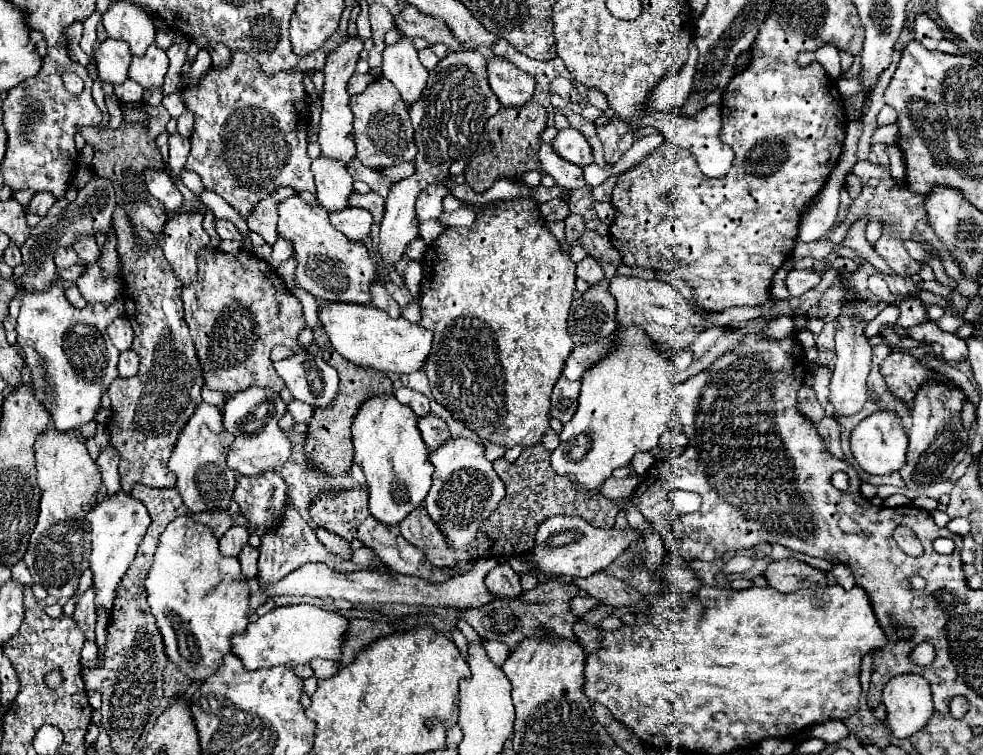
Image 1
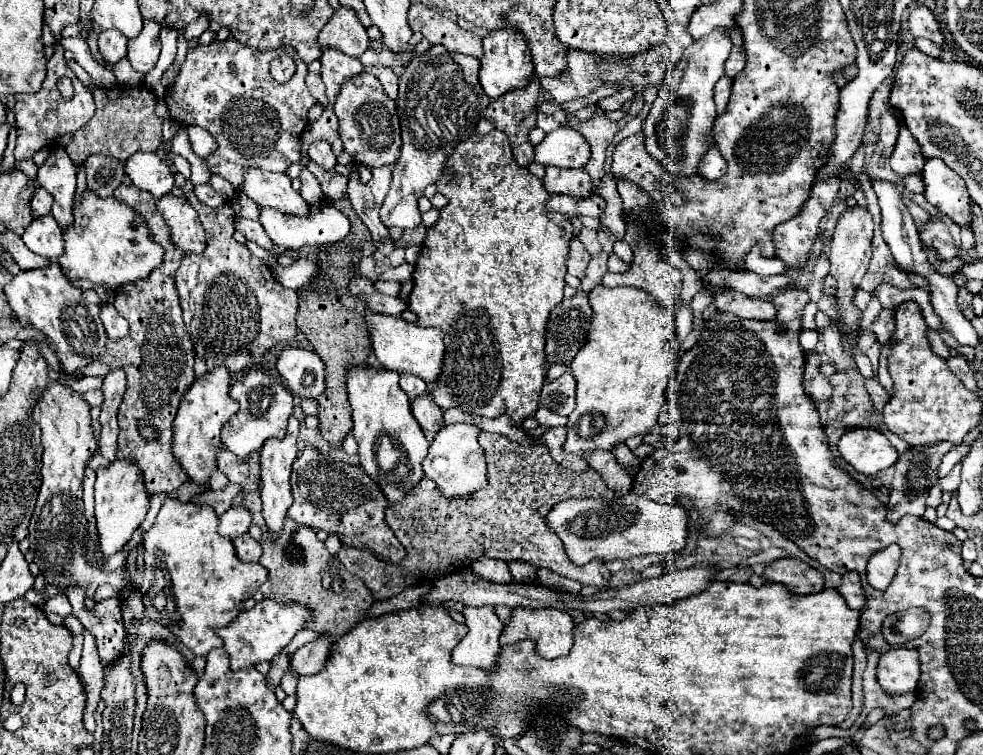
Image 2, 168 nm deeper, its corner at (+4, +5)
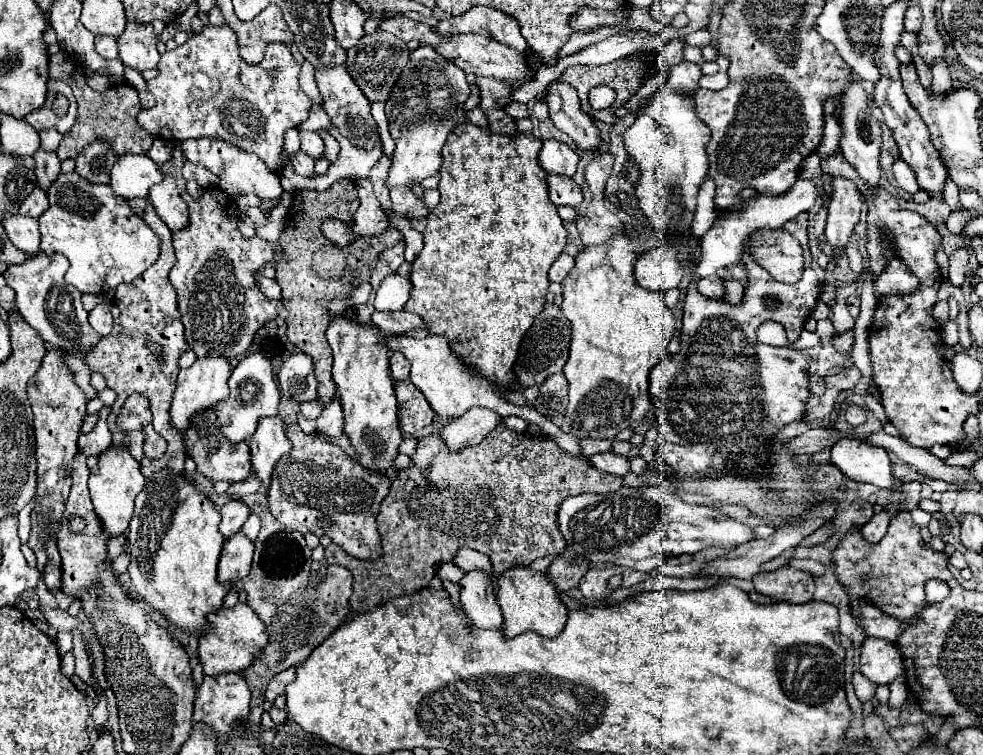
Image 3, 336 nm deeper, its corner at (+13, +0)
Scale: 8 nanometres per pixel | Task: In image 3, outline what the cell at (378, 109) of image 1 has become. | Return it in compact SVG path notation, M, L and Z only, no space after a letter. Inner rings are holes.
M333 66L333 68L319 68L315 72L315 80L319 86L319 92L323 96L323 110L327 112L327 116L331 118L331 122L335 124L335 128L357 148L369 150L373 146L377 146L377 142L381 142L379 136L379 128L377 122L371 116L371 102L365 98L365 94L361 92L361 88L353 82L353 78L349 78L349 72L345 70L345 66Z

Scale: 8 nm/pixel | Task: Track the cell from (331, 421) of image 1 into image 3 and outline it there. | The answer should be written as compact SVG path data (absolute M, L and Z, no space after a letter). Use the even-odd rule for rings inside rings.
M287 228L281 232L279 244L283 248L283 256L277 264L275 280L283 288L283 304L287 310L287 336L297 348L313 358L315 378L319 382L317 402L323 408L337 398L335 382L331 378L333 354L325 338L325 330L333 320L333 314L329 312L329 302L335 298L349 298L359 284L369 282L371 272L377 264L377 256L401 240L401 232L395 228L387 228L387 234L381 236L361 236L361 240L355 240L347 246L339 246L329 240L295 240L295 234L287 234Z

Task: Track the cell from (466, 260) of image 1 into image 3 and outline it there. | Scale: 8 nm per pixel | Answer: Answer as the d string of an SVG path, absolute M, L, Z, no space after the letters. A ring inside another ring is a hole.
M471 122L459 124L443 146L441 180L437 186L441 202L427 216L423 250L417 254L409 276L413 288L405 310L421 316L429 334L445 336L465 366L503 392L515 388L513 362L517 360L521 338L533 324L533 318L545 308L549 266L567 244L567 230L557 216L557 206L547 198L547 172L537 162L539 148L541 140L533 134L507 138L491 134L487 128L477 128Z

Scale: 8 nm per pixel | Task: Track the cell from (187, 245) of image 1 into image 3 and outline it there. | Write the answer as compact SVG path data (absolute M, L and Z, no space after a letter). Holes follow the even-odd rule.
M171 176L165 178L161 184L153 186L153 190L149 194L149 200L155 206L157 216L167 224L167 228L171 232L183 230L187 226L187 222L189 222L187 204L179 196L175 180Z

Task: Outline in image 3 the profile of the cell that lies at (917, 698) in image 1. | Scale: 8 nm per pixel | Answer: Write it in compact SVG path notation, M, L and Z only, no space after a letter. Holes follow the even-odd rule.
M865 638L861 646L861 674L873 684L891 684L895 678L903 676L905 666L901 654L889 640Z

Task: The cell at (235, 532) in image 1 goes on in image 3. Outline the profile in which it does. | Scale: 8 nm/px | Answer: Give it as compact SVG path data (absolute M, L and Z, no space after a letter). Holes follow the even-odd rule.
M239 500L227 502L219 512L221 512L219 532L221 532L225 538L237 534L237 532L241 530L241 526L245 524L245 520L249 518L249 514L251 514L249 508L247 508L243 502L239 502Z

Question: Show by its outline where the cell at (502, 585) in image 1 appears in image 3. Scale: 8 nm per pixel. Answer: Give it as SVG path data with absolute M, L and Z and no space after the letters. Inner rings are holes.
M461 548L457 552L457 558L453 560L463 572L473 572L473 570L481 570L485 574L493 574L493 566L489 562L489 556L475 552L471 548Z

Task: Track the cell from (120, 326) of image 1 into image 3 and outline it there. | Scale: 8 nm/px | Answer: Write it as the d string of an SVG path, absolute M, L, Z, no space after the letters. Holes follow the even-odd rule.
M99 304L89 312L89 324L99 336L107 336L113 330L113 316L107 304Z

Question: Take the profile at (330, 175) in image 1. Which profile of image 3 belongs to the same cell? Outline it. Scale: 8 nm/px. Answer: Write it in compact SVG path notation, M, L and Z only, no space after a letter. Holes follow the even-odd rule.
M299 132L299 136L301 136L301 150L305 154L309 154L315 160L323 158L325 146L323 146L323 140L317 132Z

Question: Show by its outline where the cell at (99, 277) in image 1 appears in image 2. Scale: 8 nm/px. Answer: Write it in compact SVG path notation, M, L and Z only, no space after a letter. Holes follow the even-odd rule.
M86 189L78 201L72 203L74 221L62 229L64 253L58 263L70 279L92 281L106 289L118 289L124 283L148 277L152 269L162 265L164 249L150 237L146 221L132 207L118 203L112 195L98 197Z

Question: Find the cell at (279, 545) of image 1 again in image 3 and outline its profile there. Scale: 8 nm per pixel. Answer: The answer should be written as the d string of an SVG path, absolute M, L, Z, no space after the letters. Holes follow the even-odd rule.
M281 416L261 418L255 434L249 438L247 444L251 448L251 464L255 474L261 480L263 488L269 488L275 464L291 450L291 442L285 434L285 424Z

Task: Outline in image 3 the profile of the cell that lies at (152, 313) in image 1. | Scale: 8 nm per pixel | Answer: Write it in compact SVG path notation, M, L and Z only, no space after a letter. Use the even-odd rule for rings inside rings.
M147 198L125 200L125 202L157 234L157 238L161 240L161 256L149 270L145 270L145 274L141 274L141 278L135 278L131 284L121 284L115 290L113 302L121 310L121 316L115 320L111 334L103 336L91 348L91 352L85 354L83 362L91 372L103 374L107 386L117 392L117 400L111 406L111 414L107 416L107 424L109 424L109 430L113 434L113 446L121 446L121 444L129 446L129 452L141 464L141 472L143 472L145 480L153 480L153 474L157 470L163 470L163 468L169 468L175 474L183 474L183 466L185 466L183 440L181 440L181 434L169 426L169 406L171 406L171 396L175 392L175 380L177 380L177 374L181 370L177 360L181 358L181 354L185 350L189 350L189 346L187 346L185 336L183 336L181 314L177 310L177 296L175 296L175 290L167 278L169 270L175 264L175 250L171 246L171 232L165 226L165 222L155 214L153 204ZM133 392L139 392L145 398L149 398L151 408L159 408L157 410L159 414L153 414L153 426L159 434L165 434L165 440L169 444L167 452L161 458L155 458L155 460L145 458L143 448L139 444L141 438L129 436L129 440L125 440L127 436L117 430L115 418L117 418L123 402Z

